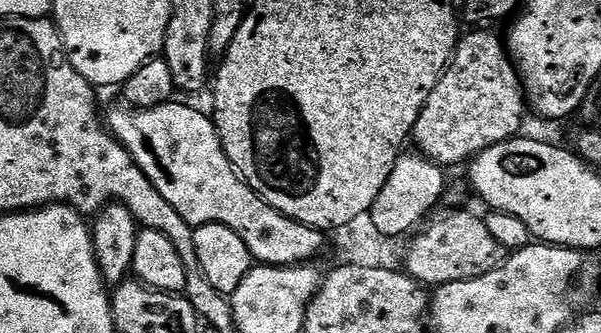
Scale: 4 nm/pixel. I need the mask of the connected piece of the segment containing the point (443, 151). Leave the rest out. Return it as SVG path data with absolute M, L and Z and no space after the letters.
M475 28L472 34L464 33L455 48L455 55L441 76L437 88L429 92L425 108L415 125L413 142L416 142L418 153L426 156L438 166L450 168L470 163L475 155L491 146L507 142L516 137L523 126L523 117L529 114L523 84L519 81L519 72L511 61L502 37L495 35L491 28Z

